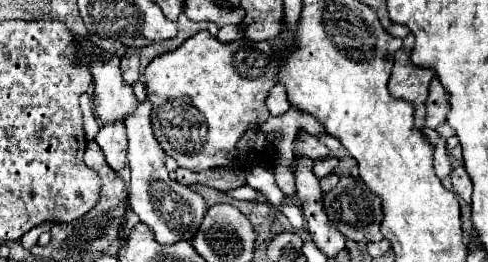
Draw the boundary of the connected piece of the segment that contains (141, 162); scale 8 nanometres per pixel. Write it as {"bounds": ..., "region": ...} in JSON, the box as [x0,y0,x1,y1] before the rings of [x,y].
{"bounds":[125,101,207,245],"region":[[[139,101],[139,107],[125,119],[127,127],[127,139],[129,139],[129,167],[131,167],[131,181],[129,181],[129,205],[139,215],[139,219],[149,225],[155,233],[155,239],[163,245],[173,245],[183,239],[191,239],[195,231],[201,225],[201,219],[207,211],[205,199],[191,191],[187,185],[181,185],[177,181],[165,179],[159,175],[159,159],[163,159],[163,149],[155,141],[155,135],[151,131],[151,103]]]}

